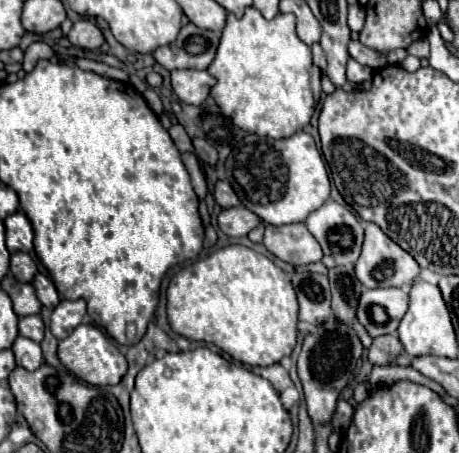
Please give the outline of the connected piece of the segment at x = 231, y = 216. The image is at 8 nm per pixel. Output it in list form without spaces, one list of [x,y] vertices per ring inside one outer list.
[[[243,205],[221,209],[217,221],[219,221],[219,229],[229,237],[243,237],[261,223],[261,219],[255,217],[255,213],[251,213]]]

